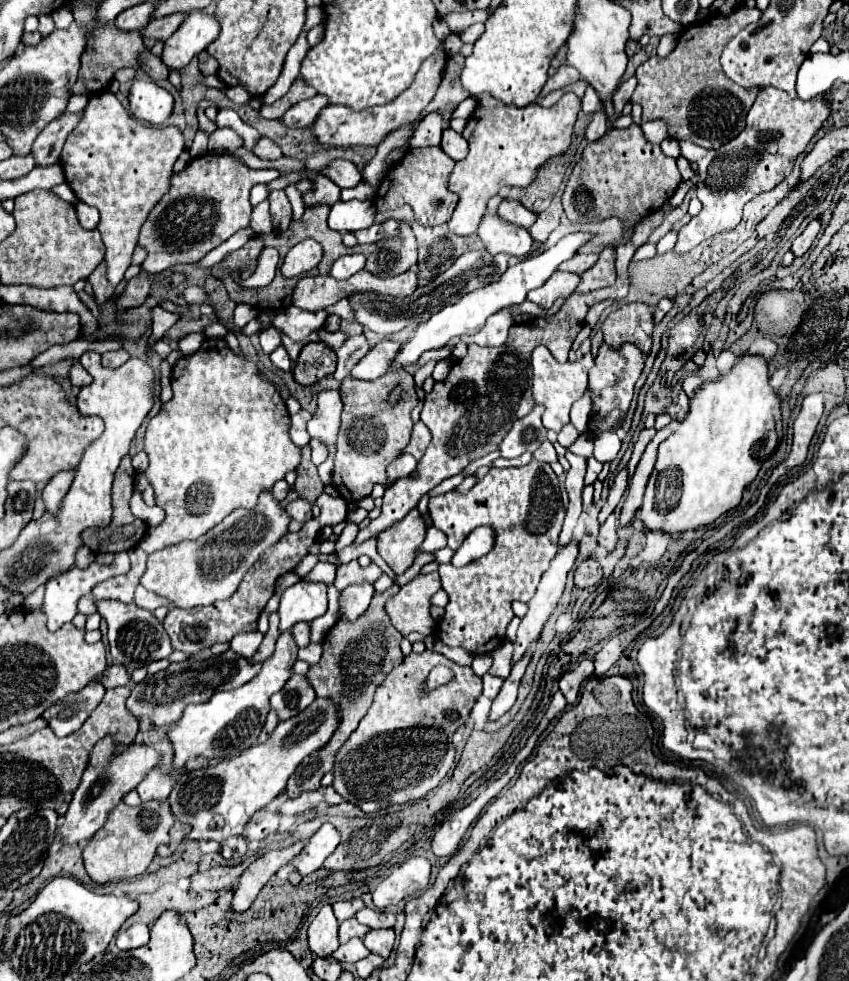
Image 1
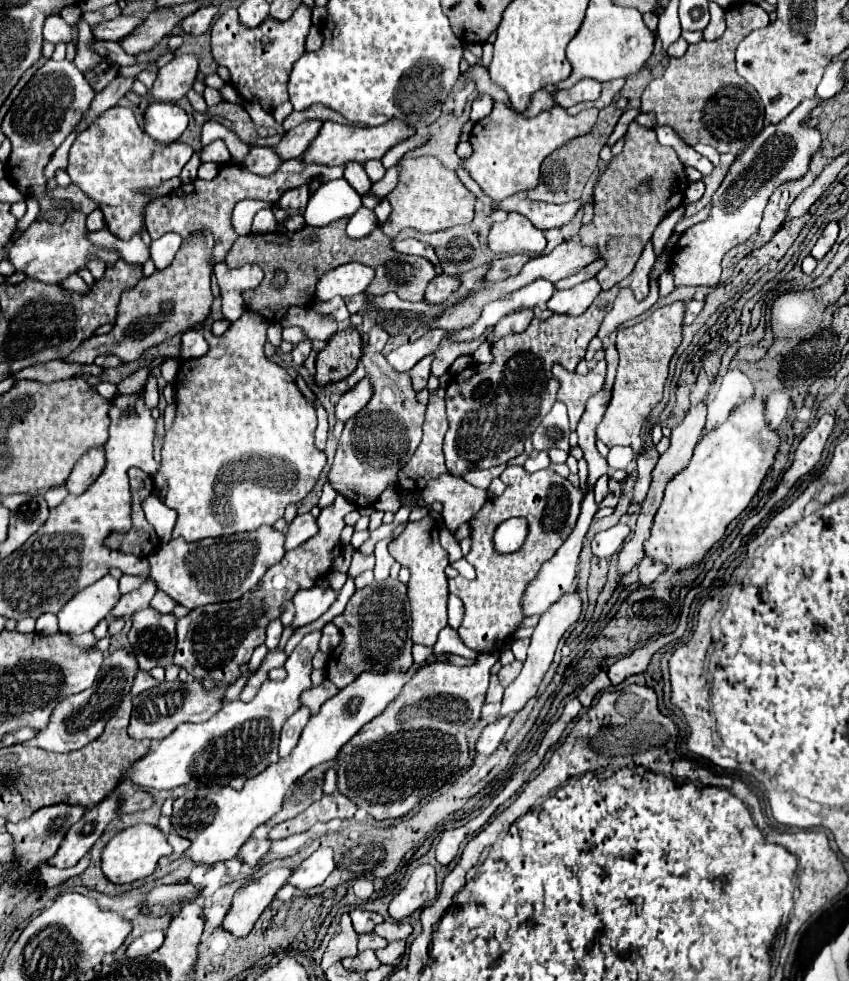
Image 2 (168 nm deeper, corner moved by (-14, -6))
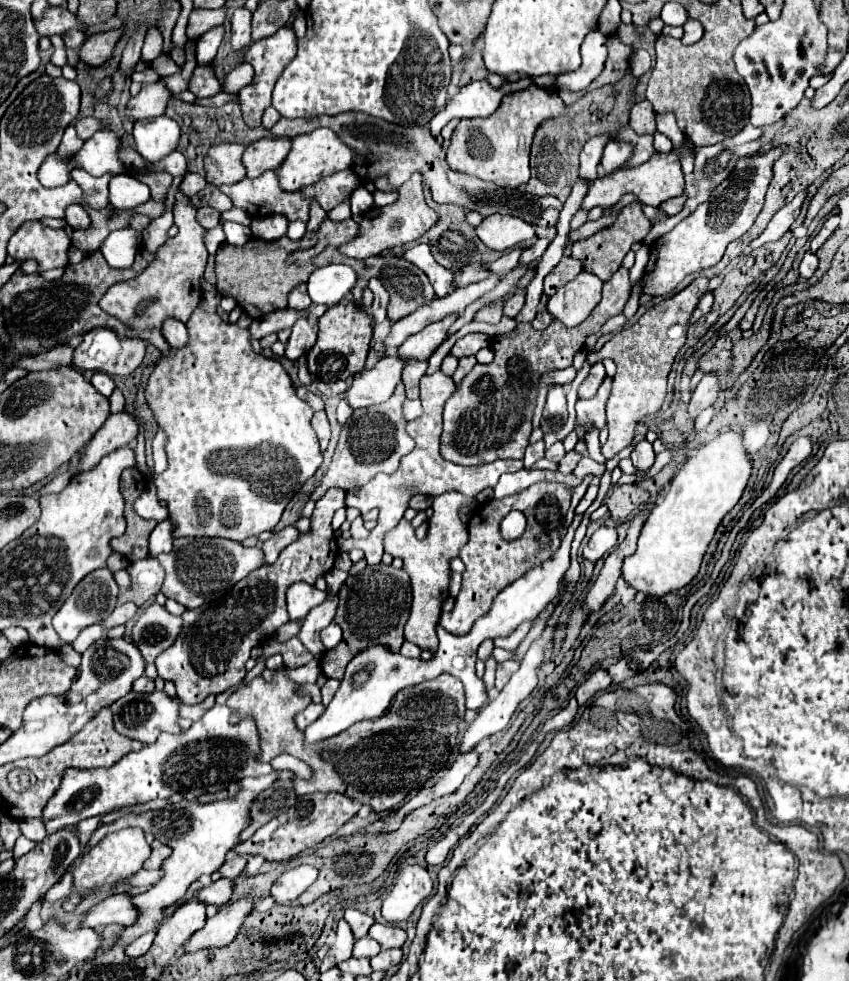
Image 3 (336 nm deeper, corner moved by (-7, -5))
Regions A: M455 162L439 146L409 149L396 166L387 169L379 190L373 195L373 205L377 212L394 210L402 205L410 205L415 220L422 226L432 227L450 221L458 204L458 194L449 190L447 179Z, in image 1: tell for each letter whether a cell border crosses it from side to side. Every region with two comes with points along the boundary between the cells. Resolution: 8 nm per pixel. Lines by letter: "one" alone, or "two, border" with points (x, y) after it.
A: one

